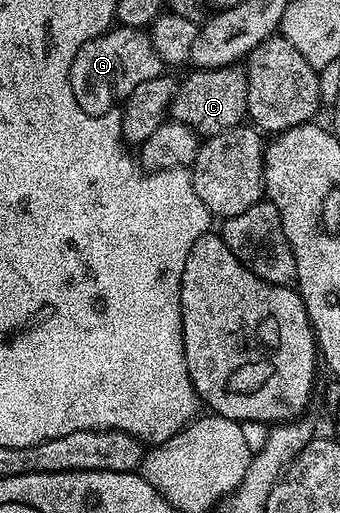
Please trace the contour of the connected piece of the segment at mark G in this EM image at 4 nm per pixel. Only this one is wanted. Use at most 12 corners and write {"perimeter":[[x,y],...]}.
{"perimeter":[[125,25],[70,67],[82,111],[102,117],[161,76],[151,36]]}

